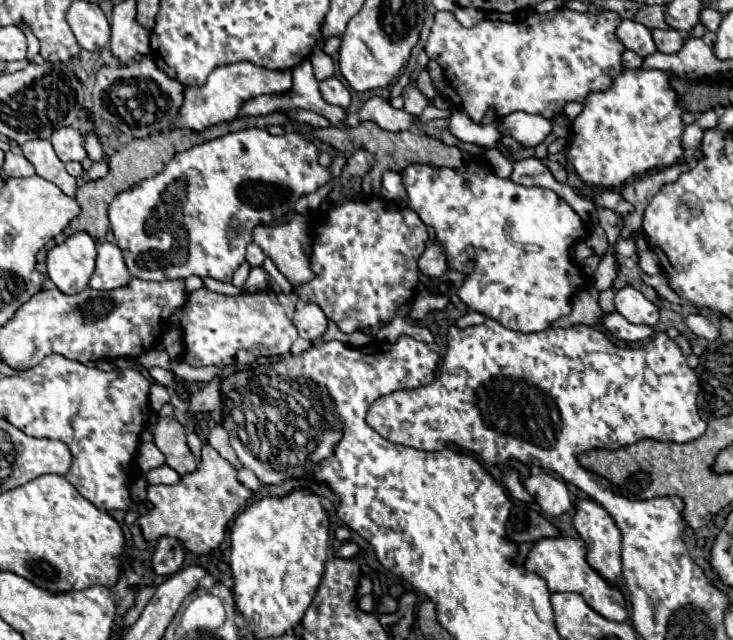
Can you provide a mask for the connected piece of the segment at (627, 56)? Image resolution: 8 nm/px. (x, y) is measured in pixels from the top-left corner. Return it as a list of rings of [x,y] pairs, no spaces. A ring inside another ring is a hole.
[[[633,51],[623,53],[623,67],[625,69],[641,69],[641,65],[643,65],[643,57],[639,57],[637,53],[633,53]]]

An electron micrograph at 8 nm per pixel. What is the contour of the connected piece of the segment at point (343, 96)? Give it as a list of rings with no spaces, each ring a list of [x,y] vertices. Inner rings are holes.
[[[335,77],[325,79],[325,81],[319,83],[319,89],[321,89],[323,99],[325,99],[327,103],[339,105],[339,107],[343,107],[343,109],[347,109],[347,107],[351,105],[351,95],[349,95],[347,87],[345,87],[339,79],[335,79]]]

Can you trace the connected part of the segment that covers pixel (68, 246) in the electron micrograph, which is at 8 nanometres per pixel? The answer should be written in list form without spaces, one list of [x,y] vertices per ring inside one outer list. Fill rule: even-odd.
[[[75,233],[47,253],[47,277],[61,293],[75,295],[89,285],[95,255],[95,241],[87,233]]]

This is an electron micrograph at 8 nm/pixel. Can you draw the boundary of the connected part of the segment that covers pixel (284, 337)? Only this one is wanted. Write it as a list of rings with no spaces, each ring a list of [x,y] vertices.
[[[197,289],[189,295],[181,309],[181,333],[185,343],[183,361],[193,367],[207,365],[237,365],[241,351],[253,351],[253,359],[265,355],[285,355],[297,339],[297,329],[291,321],[297,297],[279,299],[275,293],[255,295],[219,295],[213,291]]]

